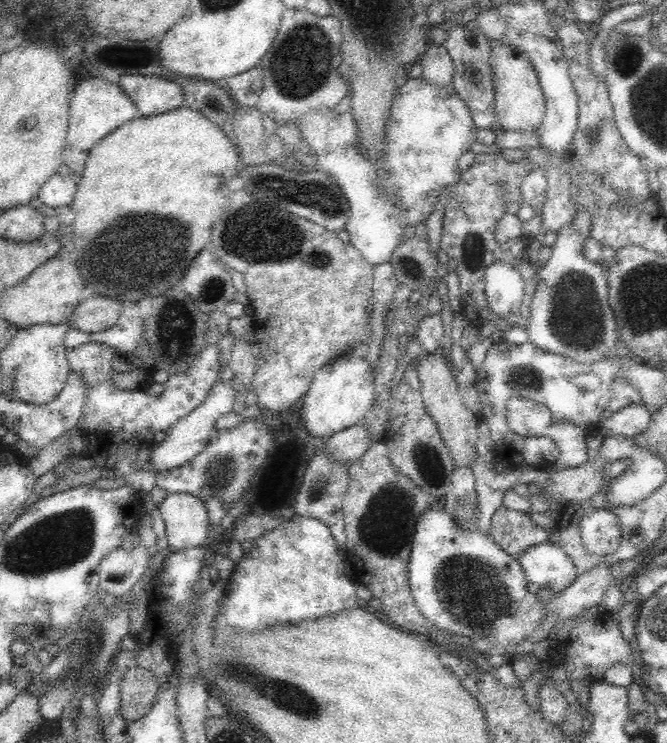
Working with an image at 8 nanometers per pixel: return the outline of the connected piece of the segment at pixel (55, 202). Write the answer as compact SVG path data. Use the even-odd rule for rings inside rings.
M56 173L40 188L37 197L42 200L43 205L57 210L70 208L74 195L77 192L77 178L70 175Z

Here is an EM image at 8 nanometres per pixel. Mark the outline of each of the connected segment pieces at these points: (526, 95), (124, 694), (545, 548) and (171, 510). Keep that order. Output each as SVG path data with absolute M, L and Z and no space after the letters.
M501 43L491 53L493 84L495 92L496 127L520 132L536 132L545 116L546 98L540 84L536 69L526 53Z
M128 668L119 686L119 713L130 722L142 718L154 704L158 687L149 669Z
M553 539L526 548L517 560L528 584L551 588L555 594L566 590L578 576L574 562Z
M167 493L157 506L166 523L167 552L195 548L208 541L208 514L199 496Z

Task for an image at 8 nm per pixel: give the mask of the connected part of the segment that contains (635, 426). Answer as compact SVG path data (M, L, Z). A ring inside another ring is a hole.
M633 404L613 412L601 423L600 432L604 436L634 438L646 432L651 421L650 408L646 404Z

